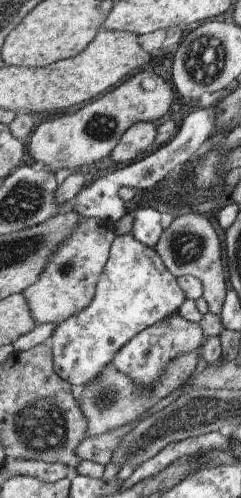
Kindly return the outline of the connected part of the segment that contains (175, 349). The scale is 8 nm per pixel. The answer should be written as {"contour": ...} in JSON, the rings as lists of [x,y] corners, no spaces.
{"contour":[[[177,311],[131,338],[118,350],[112,362],[122,373],[129,375],[133,380],[137,379],[140,387],[150,389],[150,384],[160,377],[164,367],[171,359],[182,353],[196,352],[202,340],[203,334],[200,325],[188,322]]]}

